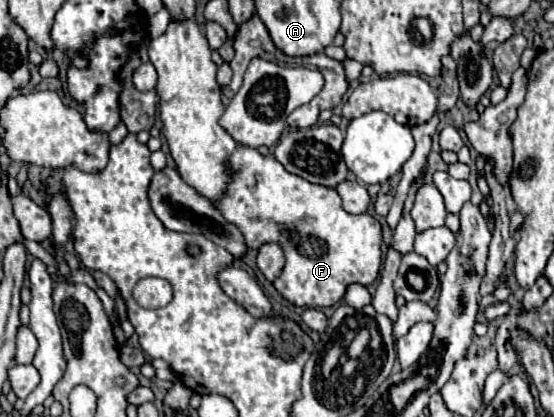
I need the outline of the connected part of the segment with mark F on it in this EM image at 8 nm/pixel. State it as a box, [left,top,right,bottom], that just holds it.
[216,145,382,307]

